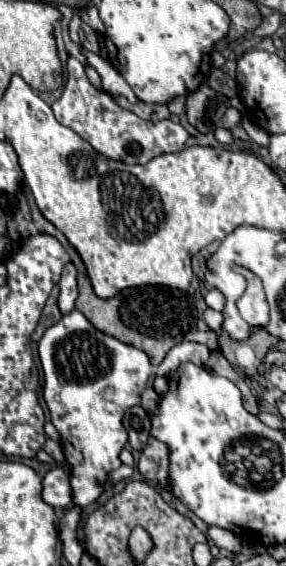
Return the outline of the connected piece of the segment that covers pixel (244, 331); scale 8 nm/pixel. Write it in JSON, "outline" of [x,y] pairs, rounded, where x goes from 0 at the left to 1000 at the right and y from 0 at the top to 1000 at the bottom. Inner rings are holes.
{"outline":[[[780,549],[780,581],[815,602],[857,602],[892,578],[864,574],[829,549]]]}

